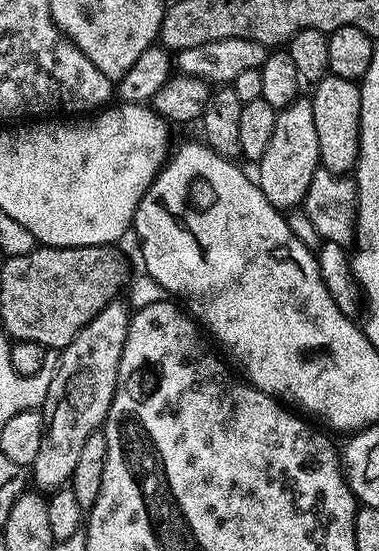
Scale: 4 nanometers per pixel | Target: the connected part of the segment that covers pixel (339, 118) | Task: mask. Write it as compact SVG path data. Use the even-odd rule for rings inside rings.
M329 74L315 81L313 88L316 89L310 93L310 99L314 106L314 127L318 134L320 167L341 174L351 173L360 153L360 84Z

